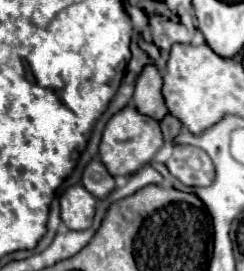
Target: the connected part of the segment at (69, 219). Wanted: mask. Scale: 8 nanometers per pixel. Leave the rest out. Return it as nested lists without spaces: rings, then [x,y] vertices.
[[[80,183],[72,185],[60,197],[62,223],[72,231],[82,231],[92,225],[96,199]]]

